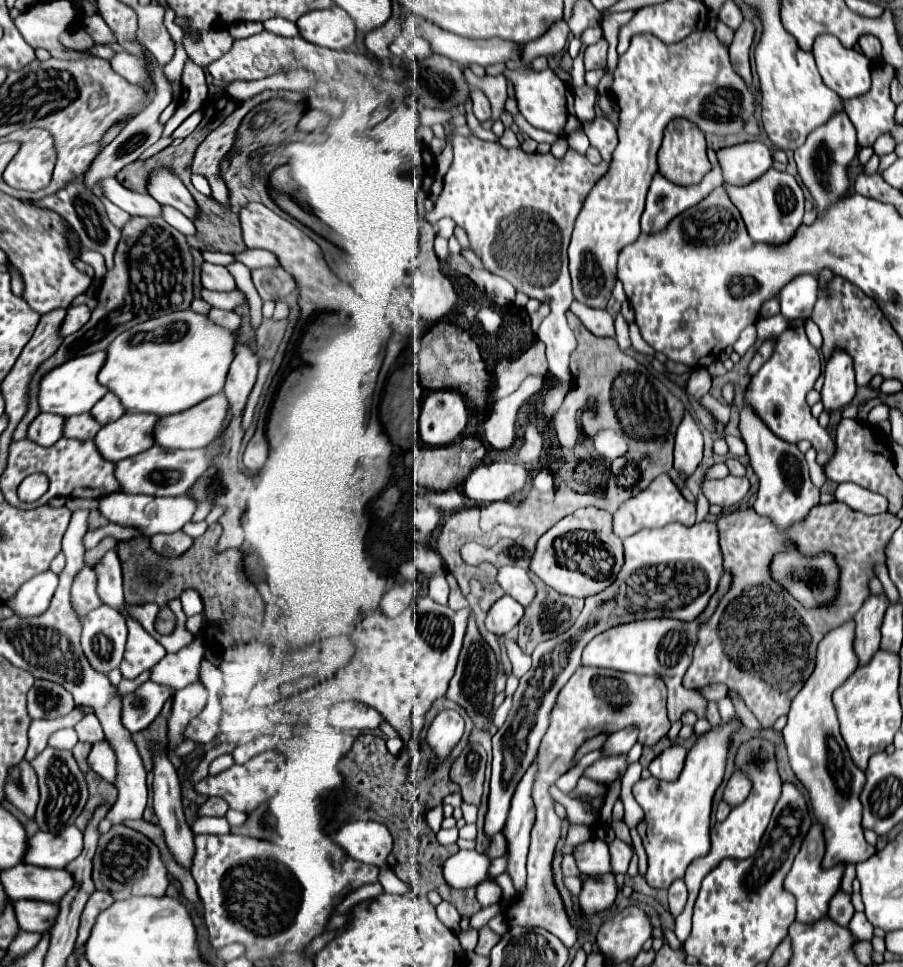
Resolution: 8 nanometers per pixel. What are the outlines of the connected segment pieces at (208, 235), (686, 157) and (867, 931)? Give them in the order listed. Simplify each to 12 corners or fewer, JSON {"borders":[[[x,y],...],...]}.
{"borders":[[[196,191],[200,251],[246,249],[238,213]],[[674,119],[658,153],[658,173],[694,185],[712,169],[696,125]],[[856,911],[848,929],[858,939],[872,937],[872,925]]]}

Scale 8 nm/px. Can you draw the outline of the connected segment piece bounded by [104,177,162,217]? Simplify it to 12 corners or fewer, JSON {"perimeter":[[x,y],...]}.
{"perimeter":[[104,179],[106,197],[130,215],[160,217],[162,207],[146,193]]}

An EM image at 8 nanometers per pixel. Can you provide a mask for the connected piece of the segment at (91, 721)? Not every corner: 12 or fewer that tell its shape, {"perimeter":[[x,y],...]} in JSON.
{"perimeter":[[86,715],[74,727],[80,741],[104,739],[96,715]]}

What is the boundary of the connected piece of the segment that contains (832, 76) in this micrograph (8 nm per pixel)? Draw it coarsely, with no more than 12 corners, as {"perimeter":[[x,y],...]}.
{"perimeter":[[820,35],[812,53],[844,101],[870,91],[870,59]]}

